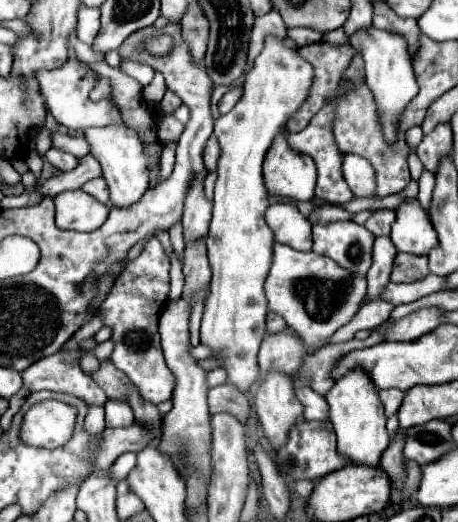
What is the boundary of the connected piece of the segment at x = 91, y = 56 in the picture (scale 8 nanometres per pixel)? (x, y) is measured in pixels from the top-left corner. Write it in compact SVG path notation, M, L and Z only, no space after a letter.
M71 31L69 43L71 43L71 47L75 49L75 55L77 55L79 61L85 61L85 63L97 63L97 61L103 61L103 59L105 59L103 55L97 55L87 43L79 41L79 39L77 39L77 31Z

